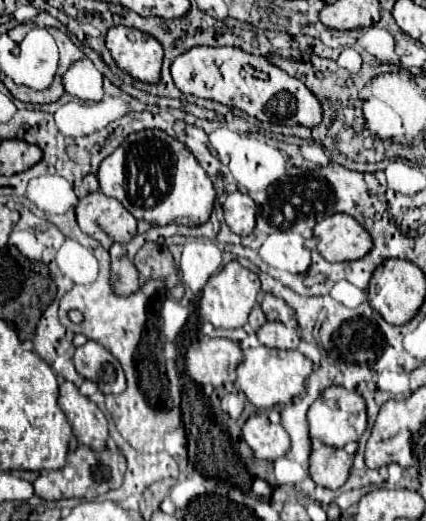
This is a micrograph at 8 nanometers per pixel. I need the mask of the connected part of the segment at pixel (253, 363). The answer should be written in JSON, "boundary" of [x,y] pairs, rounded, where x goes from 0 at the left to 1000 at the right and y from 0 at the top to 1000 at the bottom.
{"boundary":[[[622,662],[585,666],[575,674],[570,697],[556,704],[556,743],[580,758],[580,766],[608,781],[631,785],[641,777],[678,774],[683,762],[697,762],[711,750],[716,727],[735,712],[735,693],[702,674],[660,674]]]}

